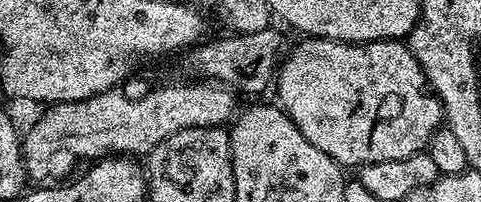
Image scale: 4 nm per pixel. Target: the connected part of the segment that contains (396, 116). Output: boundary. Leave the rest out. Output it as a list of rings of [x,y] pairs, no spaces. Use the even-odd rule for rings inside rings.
[[[307,37],[299,42],[303,43],[297,44],[292,51],[290,48],[282,56],[277,74],[273,79],[273,91],[279,94],[278,106],[283,108],[285,114],[293,121],[293,125],[297,125],[297,129],[301,129],[301,137],[305,137],[305,141],[317,145],[317,149],[321,149],[321,153],[329,153],[329,157],[333,157],[333,161],[338,163],[340,167],[358,169],[366,163],[399,161],[410,155],[416,155],[416,153],[426,148],[428,141],[433,137],[433,133],[444,122],[443,102],[435,96],[431,86],[427,84],[427,78],[423,76],[423,70],[417,65],[417,61],[407,47],[406,42],[382,39],[376,43],[342,43],[332,39],[317,39],[314,37]]]

